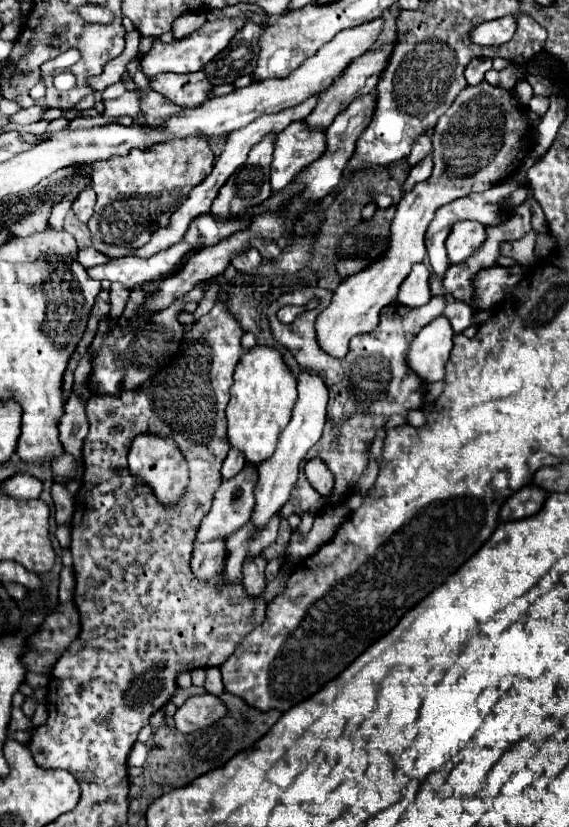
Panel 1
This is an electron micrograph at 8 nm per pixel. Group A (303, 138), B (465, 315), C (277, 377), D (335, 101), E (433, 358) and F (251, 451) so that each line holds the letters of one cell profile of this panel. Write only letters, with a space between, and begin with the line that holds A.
A
B
C F
D
E

